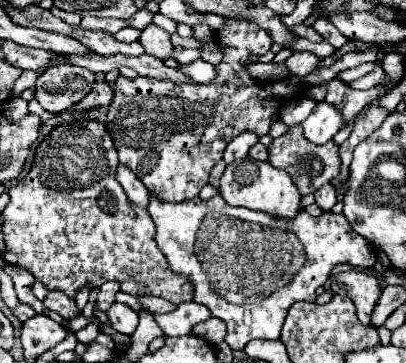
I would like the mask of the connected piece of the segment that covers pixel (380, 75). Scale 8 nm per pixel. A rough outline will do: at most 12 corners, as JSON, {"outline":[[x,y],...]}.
{"outline":[[380,64],[367,75],[347,83],[353,89],[367,90],[385,77]]}

